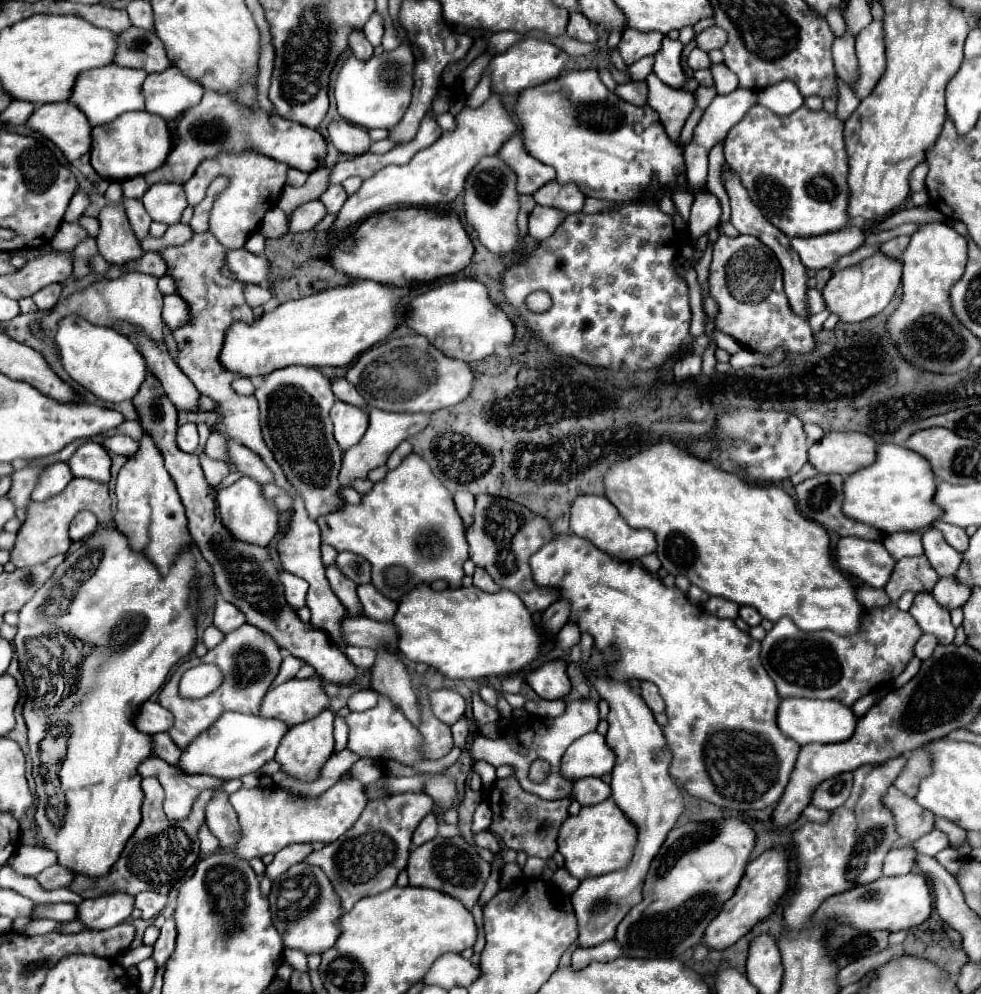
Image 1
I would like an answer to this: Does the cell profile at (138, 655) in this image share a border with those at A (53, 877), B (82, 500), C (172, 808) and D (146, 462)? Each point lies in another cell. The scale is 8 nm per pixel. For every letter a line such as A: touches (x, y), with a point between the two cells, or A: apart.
A: touches (67, 866)
B: touches (105, 527)
C: touches (141, 763)
D: touches (146, 554)

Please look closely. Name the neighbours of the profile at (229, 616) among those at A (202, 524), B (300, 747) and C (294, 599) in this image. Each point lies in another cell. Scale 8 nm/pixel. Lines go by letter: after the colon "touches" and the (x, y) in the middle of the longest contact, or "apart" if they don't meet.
A: touches (235, 606)
B: apart
C: apart

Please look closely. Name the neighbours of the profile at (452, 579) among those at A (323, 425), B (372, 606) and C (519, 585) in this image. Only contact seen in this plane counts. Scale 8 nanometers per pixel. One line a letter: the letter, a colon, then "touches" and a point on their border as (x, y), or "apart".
A: touches (326, 514)
B: touches (381, 593)
C: touches (467, 542)

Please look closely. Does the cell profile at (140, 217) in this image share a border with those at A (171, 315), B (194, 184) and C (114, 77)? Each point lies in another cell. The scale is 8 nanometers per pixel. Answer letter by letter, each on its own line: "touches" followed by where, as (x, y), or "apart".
A: apart
B: apart
C: apart

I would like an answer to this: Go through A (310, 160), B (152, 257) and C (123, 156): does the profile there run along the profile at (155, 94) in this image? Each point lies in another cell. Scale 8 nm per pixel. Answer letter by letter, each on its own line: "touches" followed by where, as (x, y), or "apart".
A: touches (187, 108)
B: apart
C: touches (156, 114)

